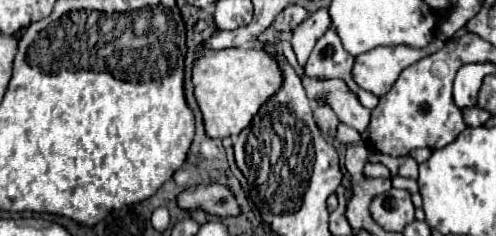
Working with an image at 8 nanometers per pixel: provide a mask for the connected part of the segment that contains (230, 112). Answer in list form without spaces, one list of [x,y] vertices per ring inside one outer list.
[[[232,47],[198,57],[192,67],[192,83],[206,135],[224,139],[238,135],[252,121],[262,103],[282,85],[282,73],[278,71],[278,63],[274,63],[274,55],[266,49]]]

